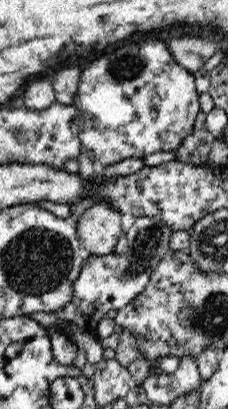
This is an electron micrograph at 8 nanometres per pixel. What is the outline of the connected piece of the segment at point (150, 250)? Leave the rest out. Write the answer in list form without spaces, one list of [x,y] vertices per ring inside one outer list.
[[[136,217],[126,233],[127,253],[86,256],[82,270],[73,284],[75,297],[71,305],[56,311],[55,319],[74,323],[97,338],[95,329],[99,321],[106,317],[106,313],[130,305],[145,289],[154,268],[169,252],[172,233],[172,229],[158,217]]]

